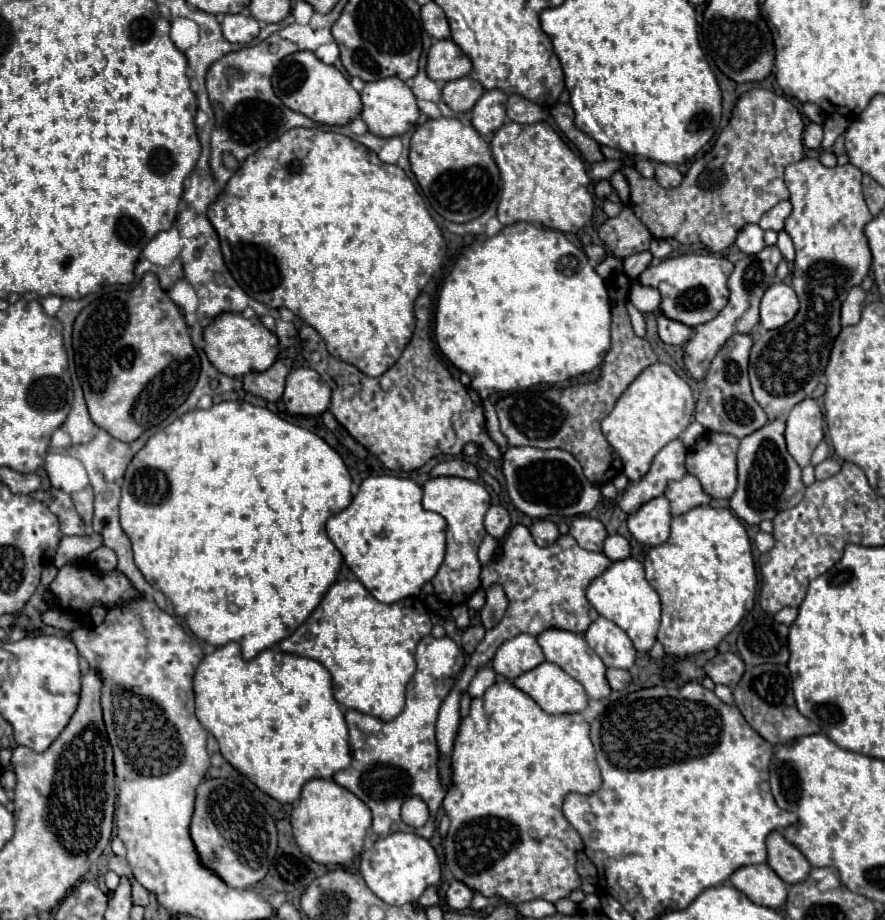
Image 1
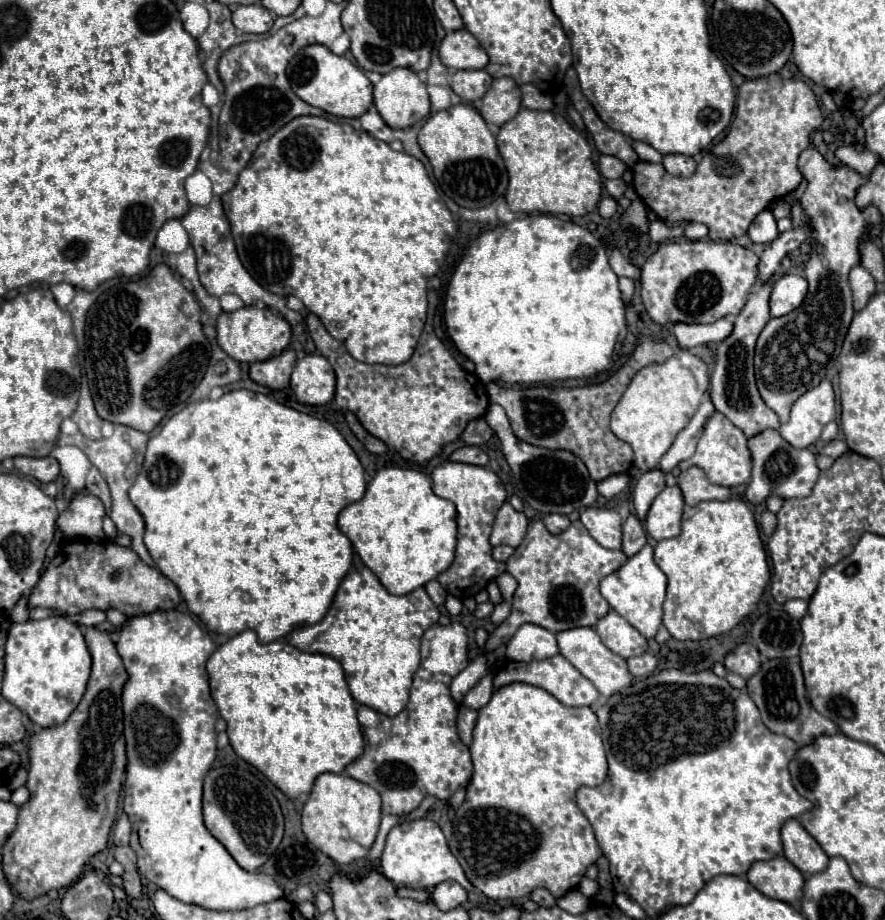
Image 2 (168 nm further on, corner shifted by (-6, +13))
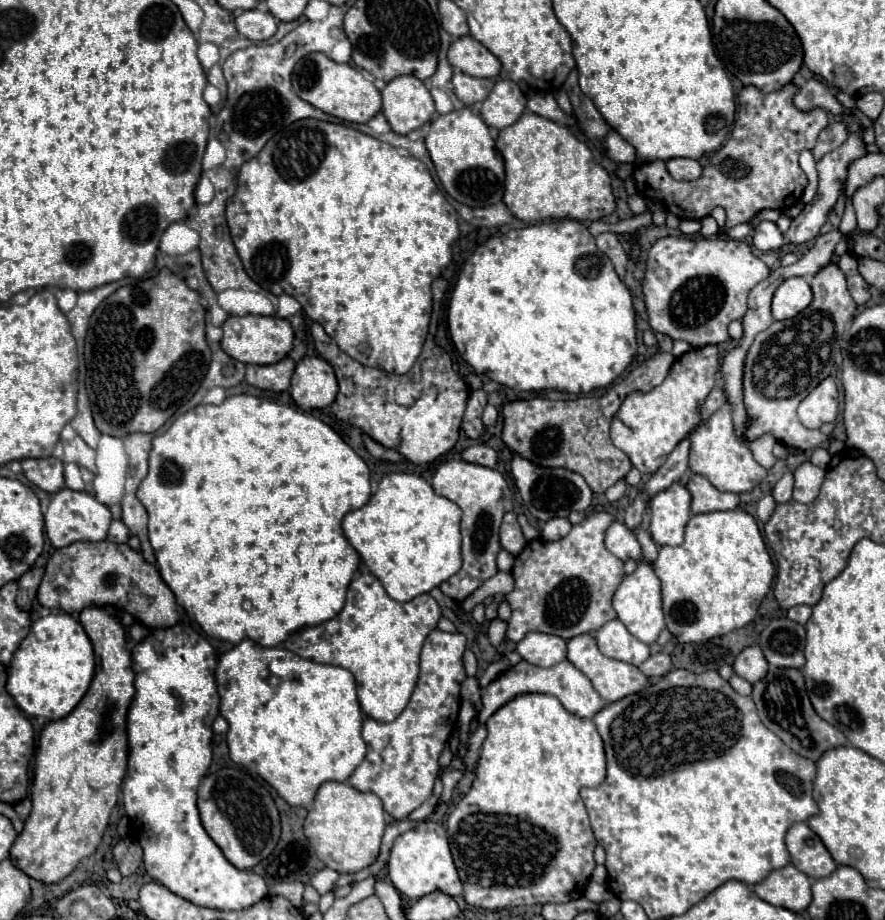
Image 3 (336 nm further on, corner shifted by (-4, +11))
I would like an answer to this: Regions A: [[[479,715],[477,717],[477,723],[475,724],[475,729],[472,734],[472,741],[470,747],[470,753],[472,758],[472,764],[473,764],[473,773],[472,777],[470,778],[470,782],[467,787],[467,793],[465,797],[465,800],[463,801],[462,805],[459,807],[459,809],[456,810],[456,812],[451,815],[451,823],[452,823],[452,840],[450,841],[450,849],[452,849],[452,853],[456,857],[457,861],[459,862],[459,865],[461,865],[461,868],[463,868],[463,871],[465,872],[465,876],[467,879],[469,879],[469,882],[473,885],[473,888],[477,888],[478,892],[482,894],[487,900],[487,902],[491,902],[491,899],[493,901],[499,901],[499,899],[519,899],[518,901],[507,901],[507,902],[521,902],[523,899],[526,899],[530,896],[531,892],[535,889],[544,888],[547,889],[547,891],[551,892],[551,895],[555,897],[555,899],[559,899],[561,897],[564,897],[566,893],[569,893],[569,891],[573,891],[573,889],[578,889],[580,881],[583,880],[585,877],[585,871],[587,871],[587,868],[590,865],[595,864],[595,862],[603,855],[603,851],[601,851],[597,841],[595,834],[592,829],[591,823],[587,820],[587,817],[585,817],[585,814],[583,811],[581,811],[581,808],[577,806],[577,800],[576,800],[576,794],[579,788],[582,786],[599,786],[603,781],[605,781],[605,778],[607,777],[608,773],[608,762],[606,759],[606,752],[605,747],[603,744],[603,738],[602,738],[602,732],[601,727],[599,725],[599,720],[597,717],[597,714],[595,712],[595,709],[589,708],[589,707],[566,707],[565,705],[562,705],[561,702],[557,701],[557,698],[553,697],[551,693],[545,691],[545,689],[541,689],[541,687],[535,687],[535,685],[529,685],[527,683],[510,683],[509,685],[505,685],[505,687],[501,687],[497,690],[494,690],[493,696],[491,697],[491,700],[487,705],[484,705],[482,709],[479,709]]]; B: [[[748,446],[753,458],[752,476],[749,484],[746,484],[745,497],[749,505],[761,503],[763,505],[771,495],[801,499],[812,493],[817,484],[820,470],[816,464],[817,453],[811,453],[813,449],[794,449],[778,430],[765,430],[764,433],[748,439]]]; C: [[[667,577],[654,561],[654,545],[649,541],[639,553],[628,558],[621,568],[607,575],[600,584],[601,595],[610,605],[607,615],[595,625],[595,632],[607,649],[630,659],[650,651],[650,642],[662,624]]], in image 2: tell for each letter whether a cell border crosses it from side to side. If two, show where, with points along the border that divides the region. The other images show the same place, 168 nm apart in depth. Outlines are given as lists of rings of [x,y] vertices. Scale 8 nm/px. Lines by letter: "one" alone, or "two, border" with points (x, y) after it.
A: one
B: one
C: two, border (610, 609), (612, 608), (623, 616), (649, 642)

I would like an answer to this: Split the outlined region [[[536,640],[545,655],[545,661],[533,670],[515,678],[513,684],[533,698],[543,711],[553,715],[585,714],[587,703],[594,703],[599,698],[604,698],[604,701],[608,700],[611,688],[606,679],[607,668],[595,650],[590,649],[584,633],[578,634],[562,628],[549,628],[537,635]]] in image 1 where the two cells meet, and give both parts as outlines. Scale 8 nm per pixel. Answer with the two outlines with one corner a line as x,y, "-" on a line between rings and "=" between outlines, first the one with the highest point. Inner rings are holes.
549,628
537,635
536,640
537,644
541,646
545,660
557,664
571,678
575,678
577,682
580,682
591,702
594,703
599,698
604,698
604,701
608,700
611,688
606,679
607,668
601,661
601,658
597,656
595,650
590,649
584,633
569,632
569,630
563,630
562,628
=
548,660
515,678
513,684
547,714
585,714
587,703
591,704
583,685

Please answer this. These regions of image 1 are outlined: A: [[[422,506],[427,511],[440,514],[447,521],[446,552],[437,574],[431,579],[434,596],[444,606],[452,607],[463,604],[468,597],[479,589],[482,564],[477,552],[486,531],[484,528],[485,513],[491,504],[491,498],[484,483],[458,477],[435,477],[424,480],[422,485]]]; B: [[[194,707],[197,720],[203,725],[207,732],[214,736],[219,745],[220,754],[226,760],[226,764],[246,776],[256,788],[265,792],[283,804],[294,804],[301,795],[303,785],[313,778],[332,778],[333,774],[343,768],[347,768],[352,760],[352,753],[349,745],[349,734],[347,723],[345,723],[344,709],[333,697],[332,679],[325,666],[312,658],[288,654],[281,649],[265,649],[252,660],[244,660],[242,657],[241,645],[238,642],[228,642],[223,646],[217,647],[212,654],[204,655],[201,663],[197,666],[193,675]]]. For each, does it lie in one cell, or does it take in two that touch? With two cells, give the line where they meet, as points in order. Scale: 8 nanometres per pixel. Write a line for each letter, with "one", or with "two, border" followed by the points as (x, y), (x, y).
A: one
B: one

